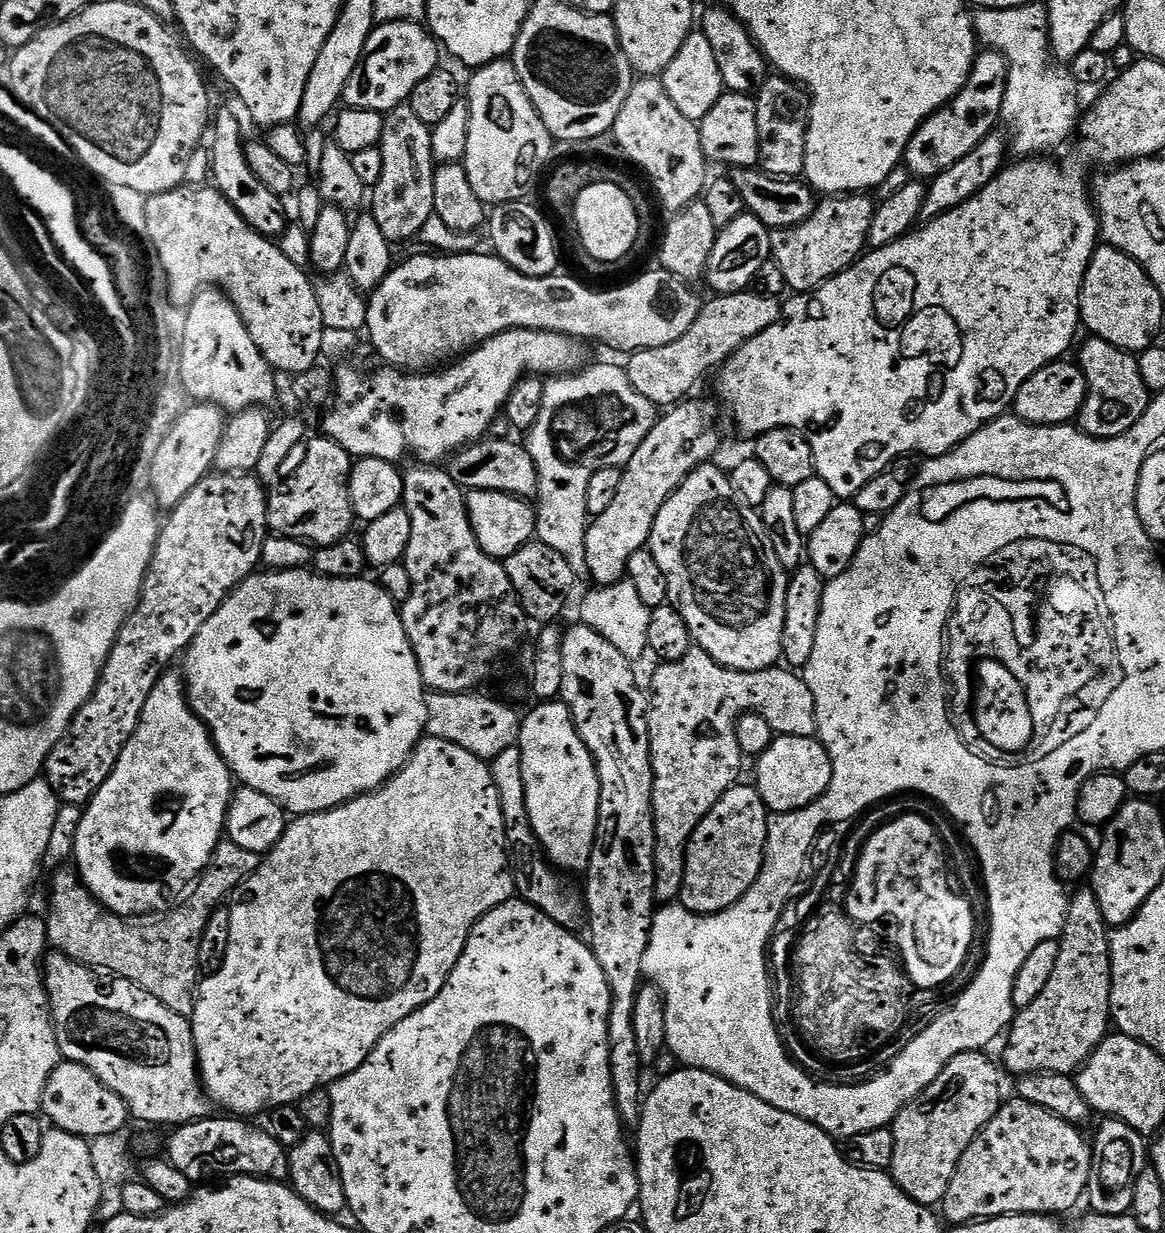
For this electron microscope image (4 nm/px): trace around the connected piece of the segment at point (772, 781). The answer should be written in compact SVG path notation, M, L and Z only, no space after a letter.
M795 734L775 737L763 754L755 761L754 787L769 813L797 812L813 804L830 786L832 759L819 739Z

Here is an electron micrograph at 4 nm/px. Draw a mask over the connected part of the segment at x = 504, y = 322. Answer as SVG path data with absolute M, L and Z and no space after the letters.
M428 254L430 256L412 256L405 264L397 263L390 274L377 288L367 297L368 309L366 310L366 336L372 339L372 344L376 347L376 352L381 356L385 365L401 369L405 372L426 372L435 369L437 366L447 365L464 355L465 352L471 352L479 344L497 336L503 332L510 331L511 328L529 328L535 332L560 332L564 336L571 336L581 342L588 340L597 340L600 344L605 344L608 348L617 348L623 354L639 352L641 348L653 348L654 346L666 346L674 342L674 338L682 338L690 326L694 326L694 318L698 318L702 307L702 300L699 300L691 292L689 285L683 280L678 280L674 274L663 270L656 272L644 272L637 280L632 280L629 284L624 284L621 288L612 288L609 292L595 292L592 288L587 288L580 280L575 280L572 276L560 276L553 274L551 276L527 276L518 270L514 270L507 262L501 260L495 254L489 256L478 256L479 254Z

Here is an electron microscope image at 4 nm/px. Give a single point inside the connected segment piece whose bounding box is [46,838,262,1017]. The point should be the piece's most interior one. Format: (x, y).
(162, 957)

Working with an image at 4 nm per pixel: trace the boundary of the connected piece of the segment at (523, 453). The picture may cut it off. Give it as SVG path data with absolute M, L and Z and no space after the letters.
M483 437L455 453L447 461L446 471L450 478L454 478L454 482L458 482L468 492L489 489L492 492L510 493L520 499L531 499L537 492L537 468L527 447L511 440L507 437Z

